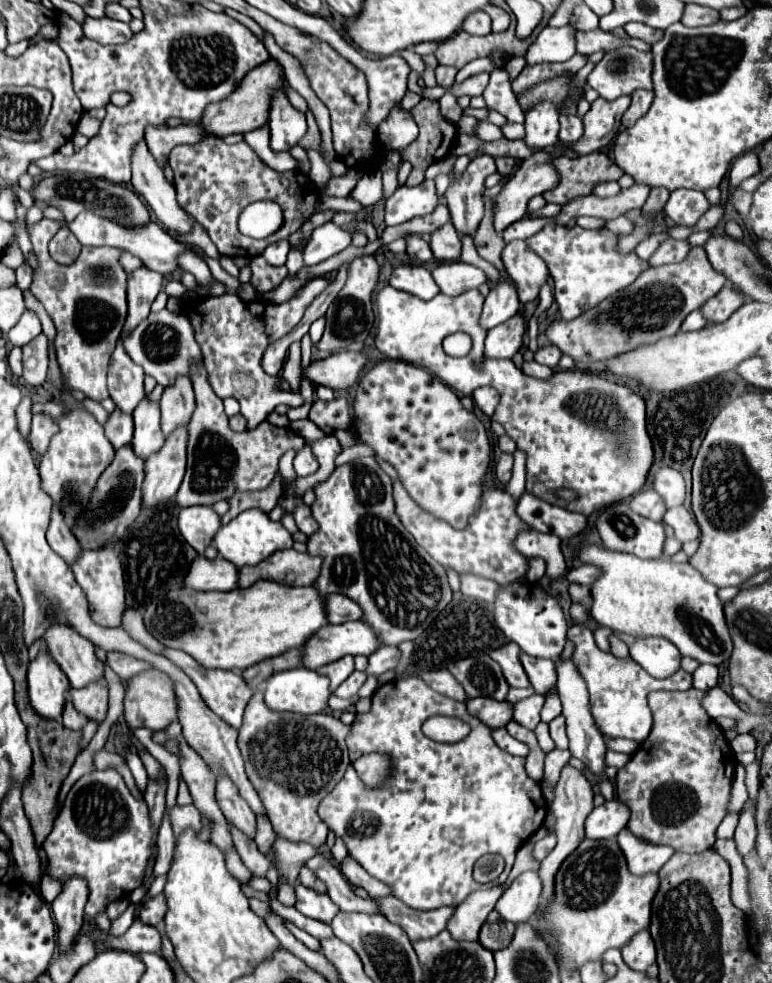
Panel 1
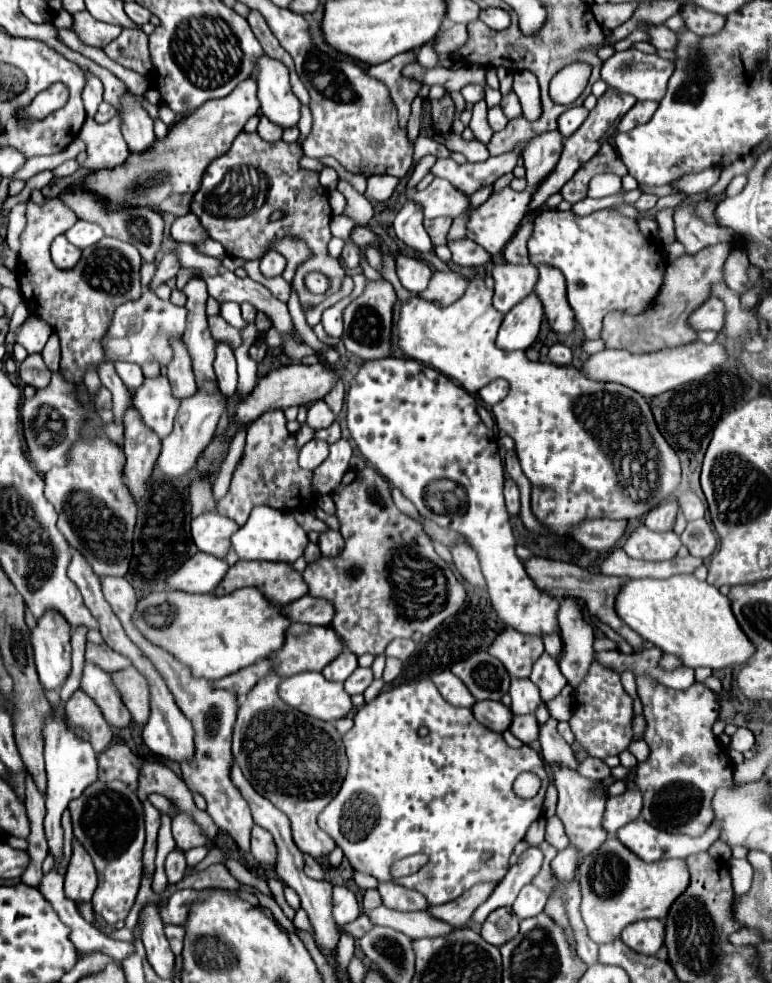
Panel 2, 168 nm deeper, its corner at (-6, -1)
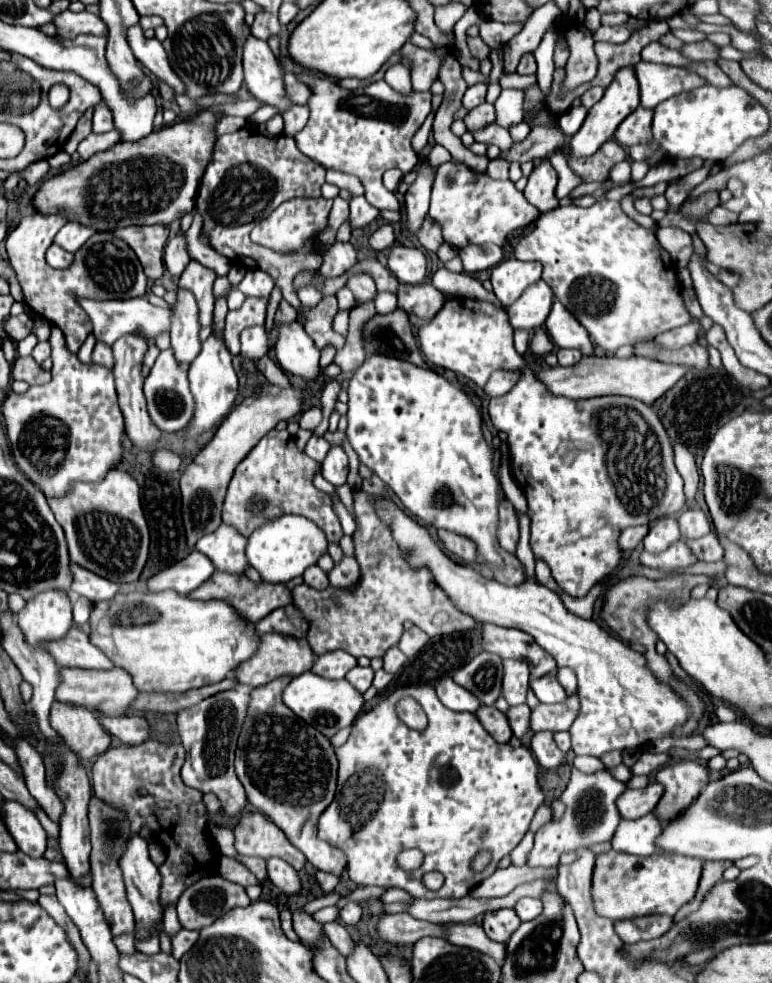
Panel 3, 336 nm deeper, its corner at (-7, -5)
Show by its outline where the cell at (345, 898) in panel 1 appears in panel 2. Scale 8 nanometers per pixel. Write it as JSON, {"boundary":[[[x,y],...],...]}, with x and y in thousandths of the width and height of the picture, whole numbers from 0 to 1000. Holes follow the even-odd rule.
{"boundary":[[[494,920],[483,926],[470,926],[470,930],[481,938],[491,942],[512,944],[535,956],[551,952],[574,952],[584,948],[584,942],[574,942],[574,938],[563,938],[563,934],[553,934],[553,930],[548,928],[517,928]]]}

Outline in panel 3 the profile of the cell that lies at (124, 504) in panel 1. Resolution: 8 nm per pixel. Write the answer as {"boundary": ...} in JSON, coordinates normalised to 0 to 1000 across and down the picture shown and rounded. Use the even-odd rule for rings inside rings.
{"boundary":[[[174,338],[174,340],[153,344],[145,350],[145,356],[148,356],[148,374],[145,374],[145,378],[148,378],[148,385],[150,385],[150,399],[153,399],[155,417],[158,417],[161,427],[163,427],[163,442],[174,450],[176,456],[194,458],[205,450],[207,437],[197,431],[197,427],[192,423],[189,405],[187,405],[187,399],[184,399],[184,391],[187,391],[184,366],[187,366],[187,360],[192,356],[192,346],[181,338]]]}

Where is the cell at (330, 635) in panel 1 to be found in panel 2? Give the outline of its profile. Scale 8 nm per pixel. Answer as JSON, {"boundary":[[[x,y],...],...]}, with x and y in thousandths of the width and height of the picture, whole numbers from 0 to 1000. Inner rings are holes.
{"boundary":[[[385,633],[374,639],[367,659],[359,661],[356,665],[351,665],[348,669],[356,669],[356,686],[372,690],[372,688],[380,688],[380,686],[395,684],[395,682],[416,684],[426,673],[431,673],[447,661],[449,661],[447,653],[442,651],[442,647],[434,641],[429,641],[429,637],[398,637],[398,635]]]}

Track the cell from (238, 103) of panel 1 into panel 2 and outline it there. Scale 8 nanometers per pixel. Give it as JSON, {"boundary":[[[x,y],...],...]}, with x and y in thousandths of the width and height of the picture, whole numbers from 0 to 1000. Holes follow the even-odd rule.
{"boundary":[[[320,79],[294,100],[266,104],[253,116],[245,116],[222,128],[216,140],[201,144],[196,161],[175,161],[170,157],[170,165],[165,165],[159,173],[131,173],[128,177],[118,177],[113,189],[118,189],[123,197],[144,201],[144,205],[180,208],[222,216],[224,220],[237,220],[245,216],[245,205],[253,193],[258,193],[263,173],[273,163],[289,159],[299,151],[299,144],[315,132],[317,124],[335,114],[338,104],[333,100],[333,83],[330,79]]]}

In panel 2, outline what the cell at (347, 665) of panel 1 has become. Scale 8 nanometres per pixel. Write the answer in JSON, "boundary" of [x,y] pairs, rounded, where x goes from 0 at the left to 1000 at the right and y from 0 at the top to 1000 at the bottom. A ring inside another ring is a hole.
{"boundary":[[[447,661],[439,669],[434,669],[434,673],[429,673],[418,680],[418,688],[429,694],[447,694],[460,680],[462,680],[462,667],[452,661]]]}

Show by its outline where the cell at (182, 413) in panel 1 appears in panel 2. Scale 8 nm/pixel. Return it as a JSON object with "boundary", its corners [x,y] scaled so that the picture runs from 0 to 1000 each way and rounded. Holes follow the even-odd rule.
{"boundary":[[[237,346],[227,348],[227,366],[222,368],[222,374],[216,374],[216,385],[222,389],[222,397],[229,407],[247,405],[255,399],[247,366],[242,364],[242,354],[237,352]]]}

